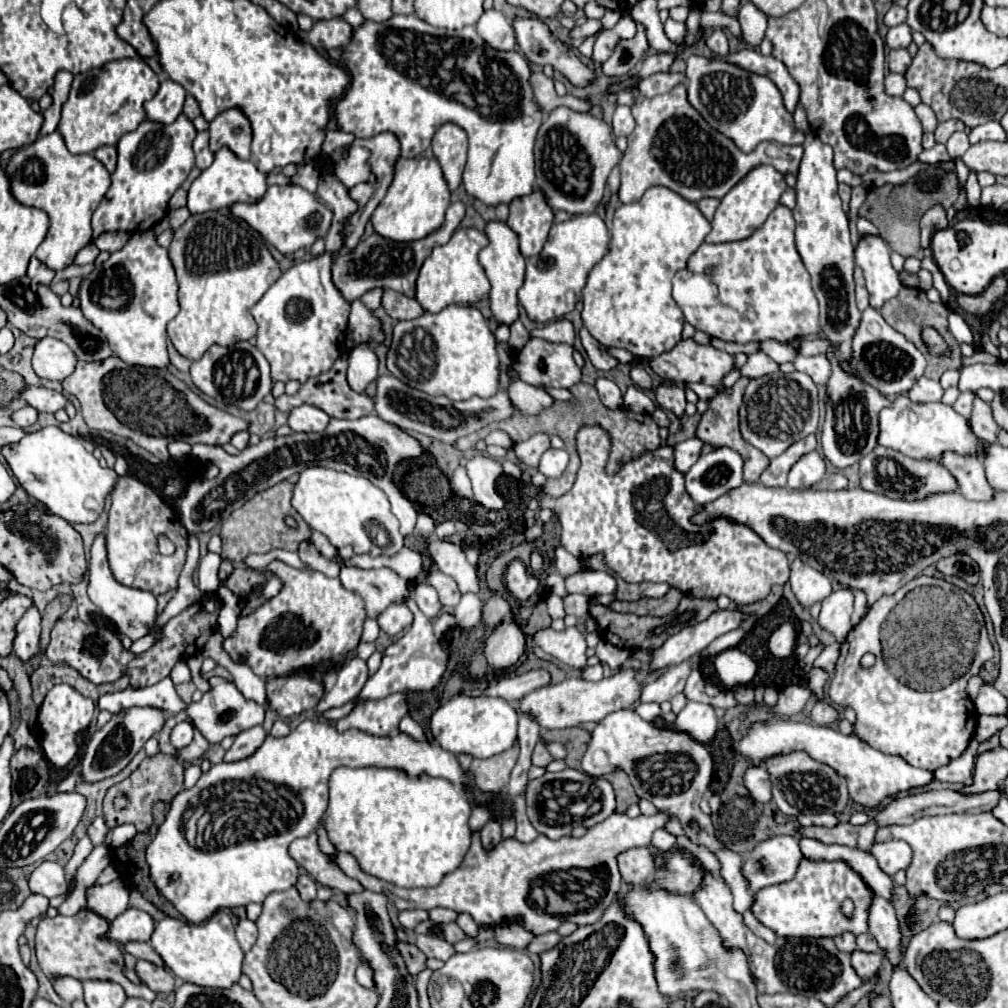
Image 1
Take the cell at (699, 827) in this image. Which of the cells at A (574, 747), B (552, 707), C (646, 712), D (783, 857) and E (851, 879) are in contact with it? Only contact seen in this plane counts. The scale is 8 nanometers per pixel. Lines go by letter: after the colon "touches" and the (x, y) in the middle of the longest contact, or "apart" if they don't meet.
A: touches (584, 751)
B: touches (612, 712)
C: touches (641, 717)
D: touches (745, 876)
E: touches (753, 901)

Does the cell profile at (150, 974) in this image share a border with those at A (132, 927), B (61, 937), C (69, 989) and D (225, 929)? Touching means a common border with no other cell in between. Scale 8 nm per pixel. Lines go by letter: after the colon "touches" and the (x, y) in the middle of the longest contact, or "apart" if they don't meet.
A: apart
B: touches (149, 988)
C: apart
D: touches (171, 972)

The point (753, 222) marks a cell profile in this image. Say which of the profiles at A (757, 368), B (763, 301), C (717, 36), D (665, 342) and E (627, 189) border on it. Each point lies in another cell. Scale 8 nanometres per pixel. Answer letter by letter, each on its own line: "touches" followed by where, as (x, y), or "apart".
A: apart
B: touches (749, 235)
C: apart
D: touches (708, 232)
E: touches (749, 170)

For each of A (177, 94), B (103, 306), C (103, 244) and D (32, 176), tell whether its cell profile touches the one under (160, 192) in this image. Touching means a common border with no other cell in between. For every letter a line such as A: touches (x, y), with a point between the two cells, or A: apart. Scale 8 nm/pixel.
A: touches (161, 122)
B: touches (141, 231)
C: touches (112, 230)
D: touches (97, 207)

